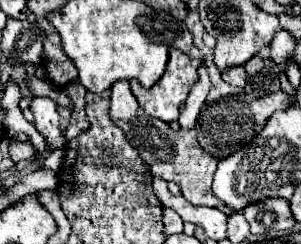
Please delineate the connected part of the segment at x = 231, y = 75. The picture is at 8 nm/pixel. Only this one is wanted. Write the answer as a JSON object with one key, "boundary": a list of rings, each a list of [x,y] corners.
{"boundary":[[[236,65],[234,69],[224,69],[222,79],[234,87],[244,87],[246,85],[246,71],[242,65]]]}

